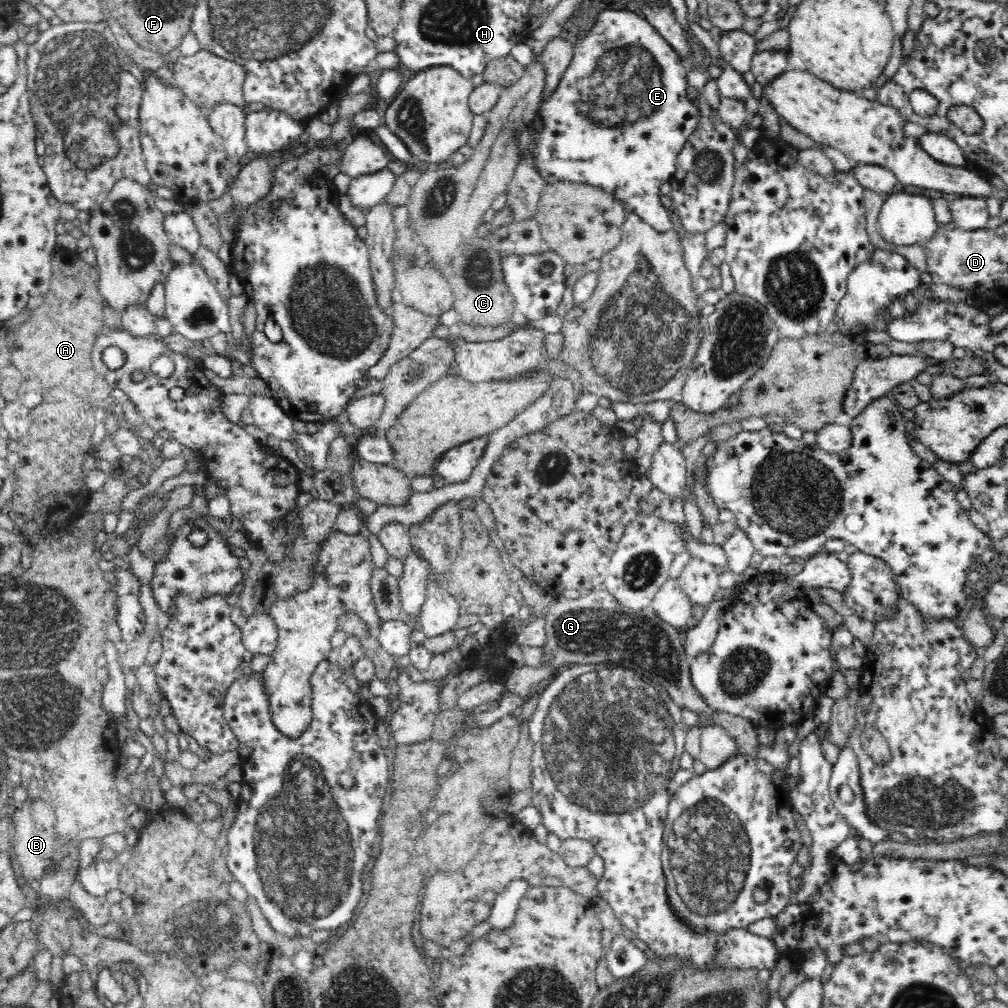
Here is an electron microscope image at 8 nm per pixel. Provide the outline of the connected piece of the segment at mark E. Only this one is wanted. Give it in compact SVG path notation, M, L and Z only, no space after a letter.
M604 5L604 10L598 15L597 21L589 30L589 33L577 38L574 49L575 53L568 70L562 75L555 91L539 106L539 116L543 120L543 127L539 135L534 135L530 127L526 127L525 131L517 136L519 148L533 152L533 163L547 182L572 180L572 182L586 182L586 184L603 188L607 193L614 195L617 199L619 198L630 213L638 215L656 231L668 232L672 229L672 220L670 219L670 212L660 202L661 194L658 186L668 182L670 176L673 176L678 152L682 150L682 145L686 144L690 134L696 130L698 116L700 116L700 111L694 107L694 103L692 103L692 100L688 97L688 91L686 91L686 88L688 88L686 84L687 71L685 66L682 65L680 54L666 42L666 39L644 17L627 5L626 8L619 10L607 8Z

